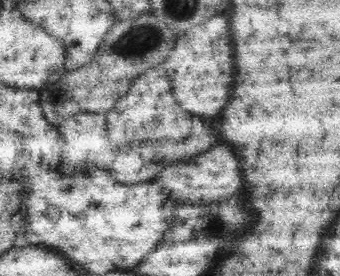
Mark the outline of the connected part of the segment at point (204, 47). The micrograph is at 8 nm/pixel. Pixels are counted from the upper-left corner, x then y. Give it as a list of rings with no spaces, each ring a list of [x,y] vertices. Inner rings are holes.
[[[213,16],[205,24],[199,24],[199,26],[191,28],[187,34],[183,34],[177,40],[177,46],[173,48],[171,56],[163,64],[163,68],[167,70],[169,80],[171,80],[173,96],[177,100],[177,104],[181,104],[180,107],[183,110],[197,114],[197,116],[211,118],[227,106],[229,96],[231,96],[233,70],[235,70],[233,62],[229,62],[231,48],[219,48],[219,52],[215,52],[215,48],[209,48],[211,40],[219,40],[219,44],[223,46],[223,40],[227,40],[227,32],[229,32],[227,18]]]

